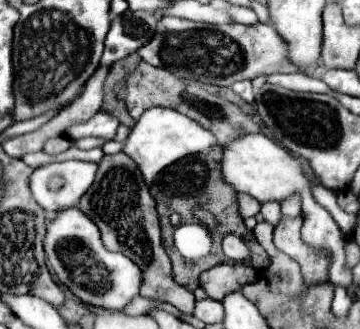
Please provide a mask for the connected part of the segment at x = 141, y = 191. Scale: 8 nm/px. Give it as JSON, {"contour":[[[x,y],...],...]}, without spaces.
{"contour":[[[125,153],[105,155],[99,161],[99,169],[93,185],[79,199],[77,207],[99,227],[101,241],[107,249],[127,255],[141,269],[141,295],[169,301],[183,313],[193,313],[195,297],[191,291],[181,287],[171,277],[171,261],[161,245],[159,219],[155,211],[155,201],[149,195],[149,187],[141,177],[135,161]]]}

